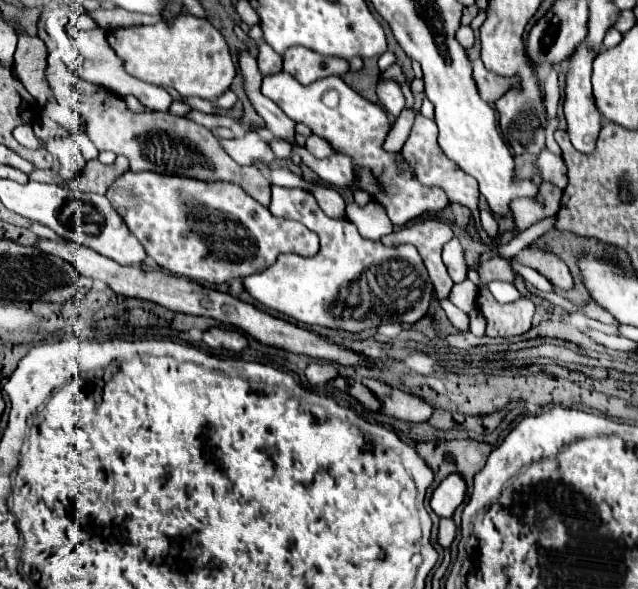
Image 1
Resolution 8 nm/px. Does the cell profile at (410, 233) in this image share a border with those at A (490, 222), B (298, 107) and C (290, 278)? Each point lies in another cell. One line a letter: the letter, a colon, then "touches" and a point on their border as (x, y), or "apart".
A: apart
B: touches (410, 222)
C: touches (418, 253)

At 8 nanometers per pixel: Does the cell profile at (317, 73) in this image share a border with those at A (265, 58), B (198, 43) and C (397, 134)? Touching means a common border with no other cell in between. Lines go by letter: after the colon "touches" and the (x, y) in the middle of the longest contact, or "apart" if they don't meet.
A: touches (282, 63)
B: apart
C: apart

